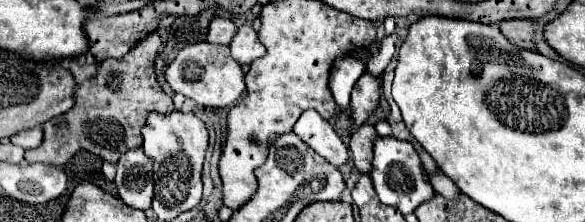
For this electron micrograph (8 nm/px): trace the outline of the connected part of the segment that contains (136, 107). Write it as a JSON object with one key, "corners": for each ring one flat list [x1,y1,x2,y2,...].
{"corners":[[157,33,147,35,121,59,107,59,101,63,99,73,83,81,75,91,75,105,69,113,59,115,43,125,45,139,37,149,25,151,27,163,65,165,65,153,77,153,85,149,99,155,105,161,117,163,127,149,141,145,141,127,147,121,149,111,169,115,173,113,173,99,161,89,155,77,153,61,157,57,161,37]]}

